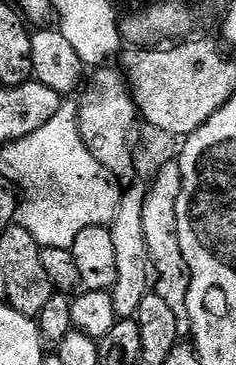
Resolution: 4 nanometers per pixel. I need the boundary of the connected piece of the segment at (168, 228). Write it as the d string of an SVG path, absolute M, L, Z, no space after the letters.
M167 159L154 172L153 183L147 195L142 198L143 231L145 246L148 247L150 266L155 274L153 291L168 305L179 307L187 299L190 290L188 269L179 247L178 199L182 193L182 171L178 160Z

